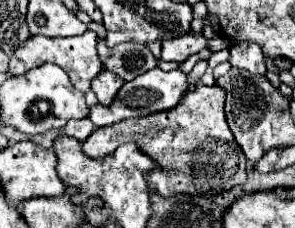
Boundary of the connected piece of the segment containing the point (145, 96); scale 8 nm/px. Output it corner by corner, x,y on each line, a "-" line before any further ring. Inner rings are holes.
158,66
148,70
142,76
136,76
134,80
126,82
120,92
116,94
114,102
110,106
102,106
96,104
90,108
88,118
92,120
94,126
110,126
114,122
126,120
126,118
134,118
134,116
150,116
156,112
164,112
170,110
174,106
180,104
182,96
188,92
188,82
186,82
186,74
182,70
172,70
172,72
164,72

